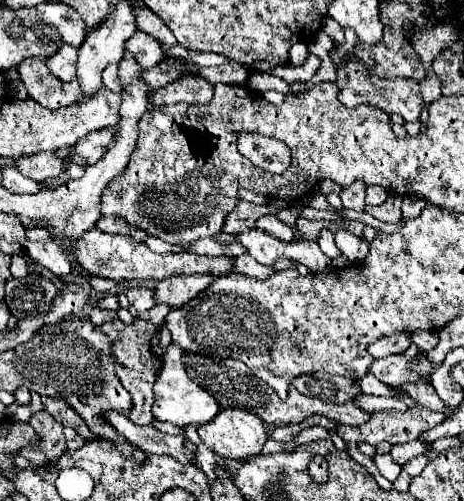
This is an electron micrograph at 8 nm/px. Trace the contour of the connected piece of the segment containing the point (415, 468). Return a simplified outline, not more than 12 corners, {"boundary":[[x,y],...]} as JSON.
{"boundary":[[425,456],[411,458],[403,464],[409,476],[417,476],[427,464]]}

